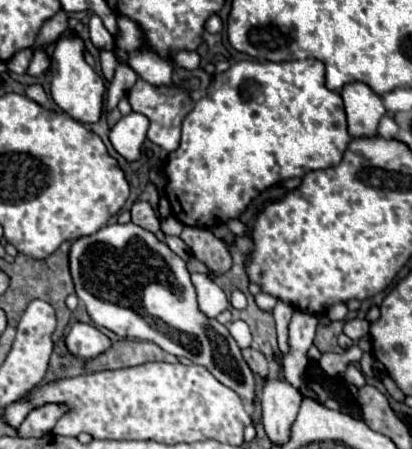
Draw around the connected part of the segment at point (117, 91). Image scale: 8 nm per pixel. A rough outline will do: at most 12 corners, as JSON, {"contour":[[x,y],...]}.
{"contour":[[125,63],[117,65],[107,91],[107,111],[135,85],[137,73]]}

